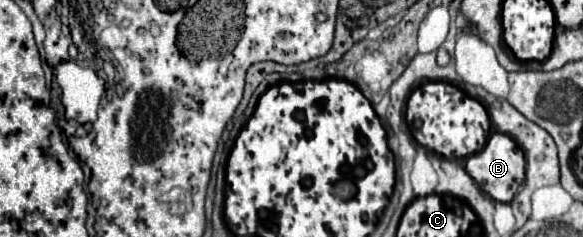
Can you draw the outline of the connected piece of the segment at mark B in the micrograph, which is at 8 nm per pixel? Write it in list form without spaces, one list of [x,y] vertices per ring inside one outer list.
[[[493,133],[489,137],[487,145],[479,153],[475,153],[467,159],[465,171],[479,185],[479,189],[483,193],[487,193],[493,201],[511,203],[511,199],[517,193],[517,185],[521,185],[525,179],[525,157],[523,157],[521,147],[517,147],[517,143],[509,135]]]

